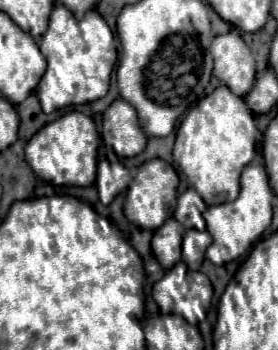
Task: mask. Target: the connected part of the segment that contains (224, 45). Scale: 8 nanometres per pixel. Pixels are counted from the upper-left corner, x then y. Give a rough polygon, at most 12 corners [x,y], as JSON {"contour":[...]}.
{"contour":[[236,30],[212,42],[214,76],[236,96],[252,88],[256,64]]}

